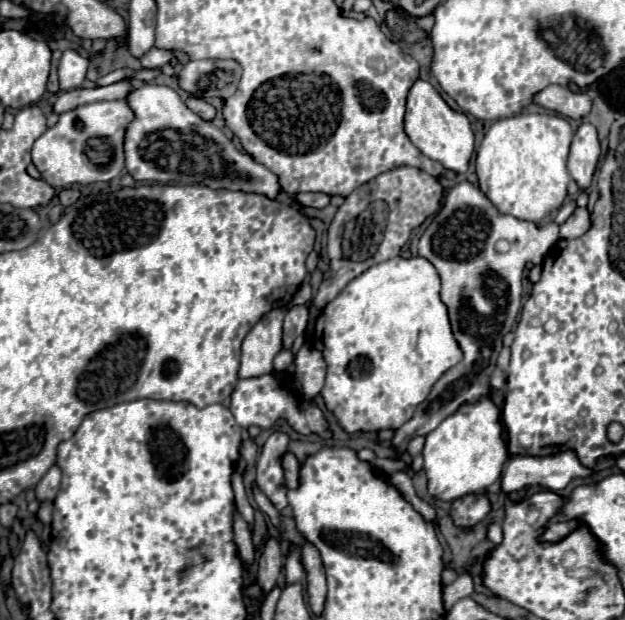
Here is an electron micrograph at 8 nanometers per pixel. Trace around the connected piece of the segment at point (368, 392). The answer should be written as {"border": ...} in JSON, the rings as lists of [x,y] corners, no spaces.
{"border":[[[393,257],[389,261],[377,263],[371,269],[367,269],[365,273],[361,273],[357,279],[353,279],[345,291],[341,291],[341,295],[337,295],[337,299],[333,299],[321,313],[321,317],[317,319],[315,325],[315,341],[313,345],[323,353],[323,359],[327,363],[327,379],[325,385],[321,389],[321,397],[325,401],[325,407],[335,415],[337,423],[341,425],[343,431],[347,433],[359,433],[359,431],[383,431],[383,429],[397,429],[401,427],[405,421],[411,419],[413,409],[429,395],[433,383],[453,365],[457,365],[463,359],[463,353],[451,333],[451,325],[449,325],[449,317],[447,317],[447,307],[441,303],[439,299],[439,275],[435,271],[435,267],[421,257],[411,257],[411,259],[401,259],[401,257]]]}

